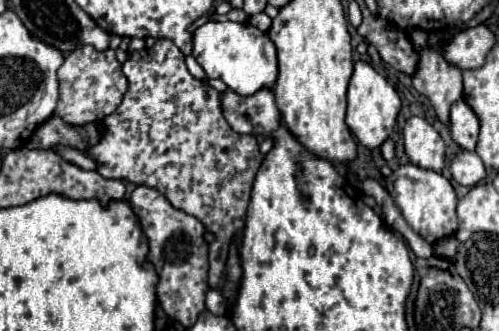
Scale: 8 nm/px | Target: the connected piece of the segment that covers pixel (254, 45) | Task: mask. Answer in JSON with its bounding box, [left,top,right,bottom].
[192,22,278,96]

